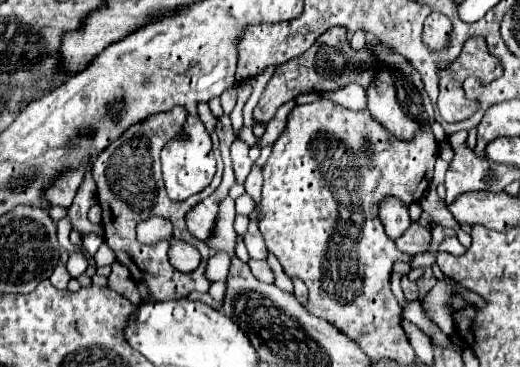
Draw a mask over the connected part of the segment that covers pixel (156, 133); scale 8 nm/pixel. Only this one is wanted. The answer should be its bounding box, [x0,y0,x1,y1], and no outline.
[93,114,223,300]

